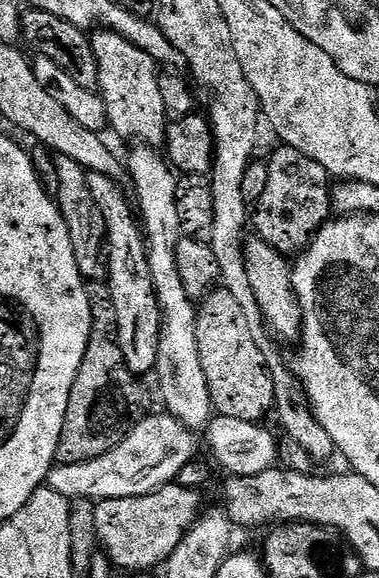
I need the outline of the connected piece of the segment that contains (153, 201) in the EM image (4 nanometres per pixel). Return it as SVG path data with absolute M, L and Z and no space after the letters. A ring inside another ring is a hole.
M136 145L127 157L127 172L135 186L135 197L144 235L148 242L150 273L153 274L155 294L163 315L159 340L159 360L167 362L173 372L172 388L167 398L167 410L184 425L199 430L209 424L213 416L208 378L204 372L202 345L199 343L198 309L185 292L177 266L176 250L184 238L180 211L177 210L178 175L164 155L152 145Z

